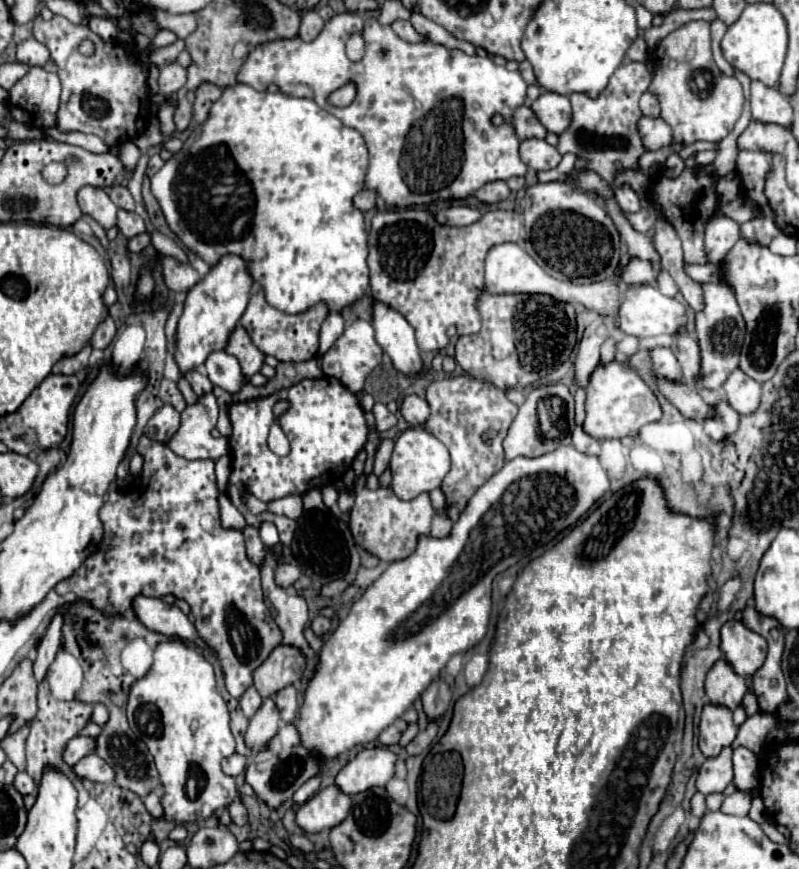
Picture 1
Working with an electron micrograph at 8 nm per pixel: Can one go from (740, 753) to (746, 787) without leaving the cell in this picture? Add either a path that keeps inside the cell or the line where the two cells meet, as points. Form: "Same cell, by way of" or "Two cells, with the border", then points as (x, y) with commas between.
Same cell, by way of (737, 758)

